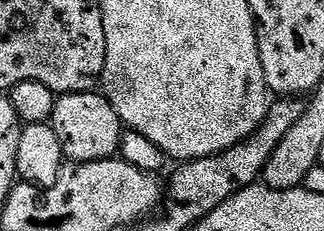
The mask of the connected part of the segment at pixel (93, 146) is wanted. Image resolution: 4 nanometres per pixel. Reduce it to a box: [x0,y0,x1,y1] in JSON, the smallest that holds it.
[50,91,126,165]

